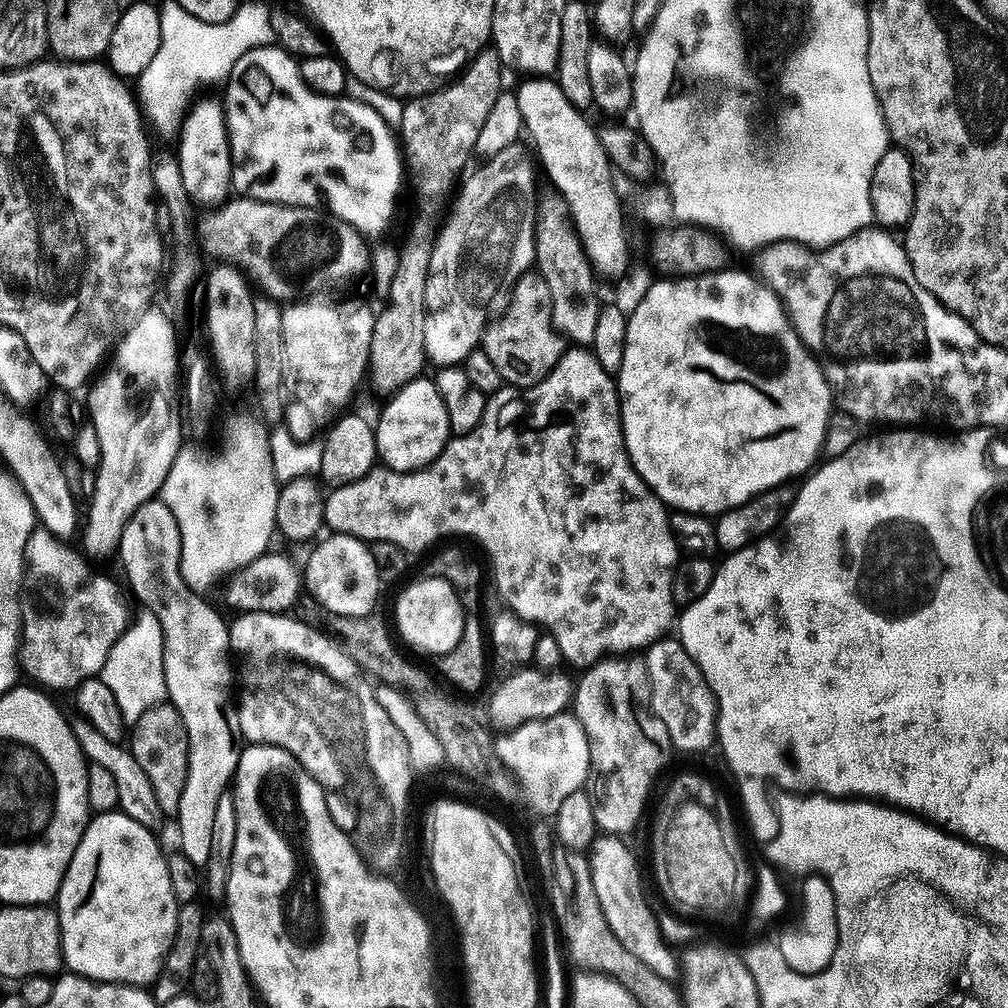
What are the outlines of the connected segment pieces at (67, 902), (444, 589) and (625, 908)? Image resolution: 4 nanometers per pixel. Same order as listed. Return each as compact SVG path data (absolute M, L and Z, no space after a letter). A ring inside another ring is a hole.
M119 810L102 812L89 819L54 901L60 919L64 962L75 975L97 982L148 986L164 969L164 959L176 937L178 905L174 890L170 890L168 856L160 849L156 837L155 831Z
M436 576L423 579L403 585L405 588L396 600L396 628L410 647L417 648L420 652L429 652L433 658L439 658L454 650L458 638L462 638L466 609L460 605L461 597L450 582Z
M597 838L590 849L590 863L594 878L594 894L598 894L602 914L606 914L610 930L618 934L618 942L622 942L622 946L626 946L630 954L642 958L642 962L646 962L646 966L650 966L654 974L675 981L681 975L682 964L678 956L672 953L675 951L668 941L664 939L656 921L656 912L644 897L644 884L640 881L640 868L636 865L635 854L624 845L623 841Z

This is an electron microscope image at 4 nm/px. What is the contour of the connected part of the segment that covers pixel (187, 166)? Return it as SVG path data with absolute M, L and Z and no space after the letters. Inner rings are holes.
M219 99L200 100L185 111L178 129L182 184L188 199L197 205L219 206L229 199L232 187L232 151L228 145L228 123Z

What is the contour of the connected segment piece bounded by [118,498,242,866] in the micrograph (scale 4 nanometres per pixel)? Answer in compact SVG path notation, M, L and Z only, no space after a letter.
M153 498L135 512L126 522L123 532L120 534L118 543L120 549L120 564L124 567L124 574L128 578L129 584L132 586L133 592L137 598L141 600L143 607L155 614L162 626L164 634L164 677L166 678L168 695L167 699L178 710L178 714L182 714L182 722L186 726L186 734L188 735L188 774L186 778L186 786L182 788L182 799L178 802L178 810L174 817L174 823L180 827L180 844L179 851L183 852L186 858L190 858L190 862L195 866L207 865L210 858L210 841L214 835L214 814L218 807L218 798L227 791L229 784L233 781L236 773L236 767L240 761L240 753L242 751L242 737L240 734L240 723L238 722L238 714L236 713L237 705L235 703L228 704L228 699L234 696L234 664L230 659L230 645L228 643L229 625L220 618L219 614L203 600L199 591L188 587L188 584L182 578L180 573L180 531L178 524L174 518L174 514L170 514L170 510L164 505L164 501L159 498Z

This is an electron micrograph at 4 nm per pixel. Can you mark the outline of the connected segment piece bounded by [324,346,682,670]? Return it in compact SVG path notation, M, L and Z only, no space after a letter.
M569 347L560 355L560 361L554 366L552 373L542 382L538 382L534 386L530 386L529 388L505 386L498 389L497 392L491 393L484 401L482 422L478 422L478 426L474 426L474 430L470 430L470 434L466 434L465 436L452 436L448 441L448 445L438 454L438 458L434 458L428 463L428 467L419 468L417 472L396 472L392 468L377 466L368 471L362 478L358 478L349 484L333 487L329 492L332 493L327 493L327 495L324 496L324 524L327 525L327 527L332 527L329 529L331 529L333 533L342 536L355 536L357 540L363 540L365 542L375 542L377 540L381 540L382 542L394 542L399 548L403 548L404 551L409 554L415 554L415 552L422 551L423 548L430 547L435 540L440 540L443 536L473 536L473 538L488 551L488 556L492 559L492 572L496 575L496 588L500 591L501 598L508 603L505 605L507 605L511 611L515 612L516 615L522 617L524 620L531 620L533 624L539 626L545 633L553 635L560 647L561 657L563 657L565 661L569 660L570 663L577 664L577 666L580 667L580 670L587 669L589 666L598 663L609 654L632 654L637 650L647 649L649 644L653 644L654 641L661 639L661 637L667 633L664 631L666 631L671 624L673 627L674 617L678 612L678 605L672 600L672 576L676 572L676 566L681 559L682 552L678 547L677 538L672 533L672 527L668 521L670 512L664 501L659 500L659 498L656 497L655 492L653 492L649 484L639 476L636 472L636 468L632 465L632 460L628 456L628 447L624 444L624 427L620 421L620 393L618 391L617 381L614 379L613 373L602 370L598 358L593 355L587 347Z

